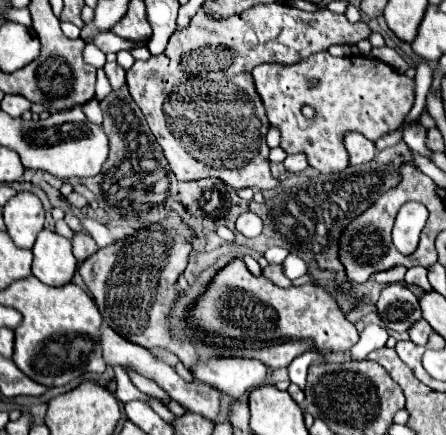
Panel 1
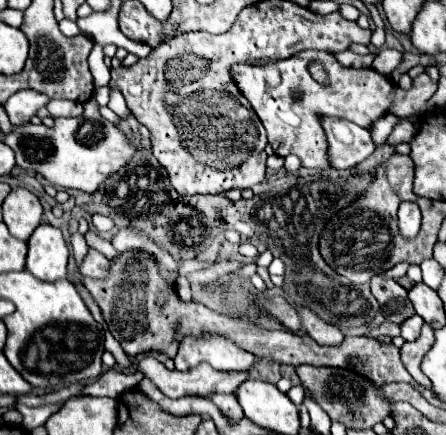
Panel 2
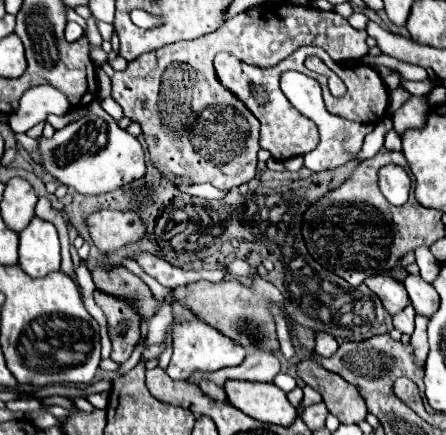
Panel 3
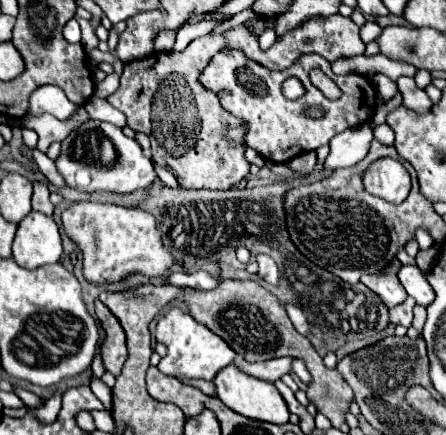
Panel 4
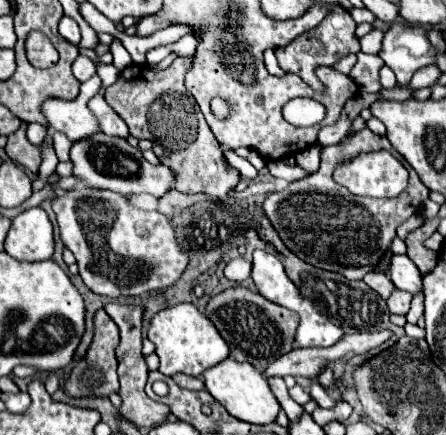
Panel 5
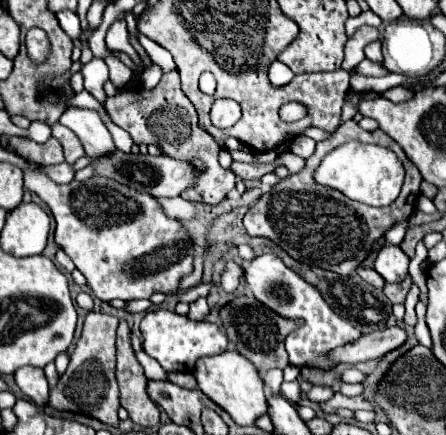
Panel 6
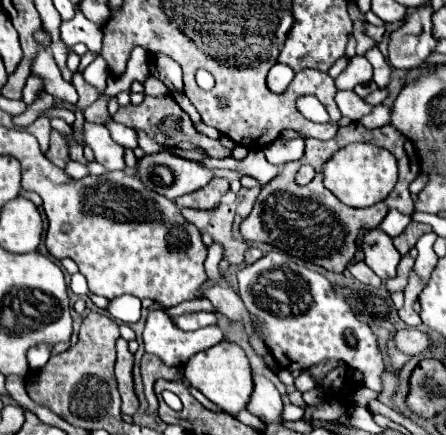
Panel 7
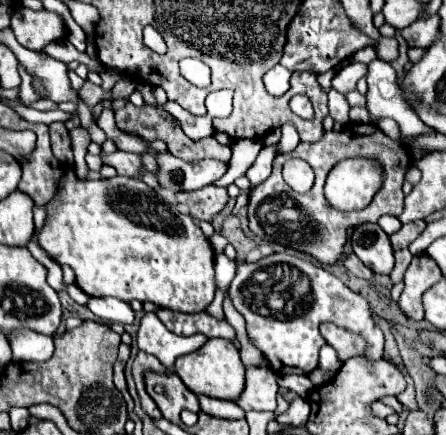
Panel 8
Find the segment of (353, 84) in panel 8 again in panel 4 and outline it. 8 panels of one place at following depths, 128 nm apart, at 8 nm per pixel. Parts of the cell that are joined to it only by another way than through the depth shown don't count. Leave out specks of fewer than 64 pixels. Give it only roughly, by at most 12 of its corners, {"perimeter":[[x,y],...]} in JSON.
{"perimeter":[[381,73],[375,74],[372,84],[378,96],[386,100],[398,92],[396,82]]}

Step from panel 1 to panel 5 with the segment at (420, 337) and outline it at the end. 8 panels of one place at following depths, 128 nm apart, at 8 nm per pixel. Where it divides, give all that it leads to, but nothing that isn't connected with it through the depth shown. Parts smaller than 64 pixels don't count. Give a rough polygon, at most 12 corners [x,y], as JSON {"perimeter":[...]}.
{"perimeter":[[394,290],[386,302],[392,314],[406,314],[412,294]]}

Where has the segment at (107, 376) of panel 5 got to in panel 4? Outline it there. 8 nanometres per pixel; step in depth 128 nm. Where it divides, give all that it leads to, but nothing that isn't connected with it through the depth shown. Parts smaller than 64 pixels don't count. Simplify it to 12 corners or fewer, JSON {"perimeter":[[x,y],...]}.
{"perimeter":[[96,302],[106,332],[100,348],[106,372],[118,376],[128,356],[116,316]]}

